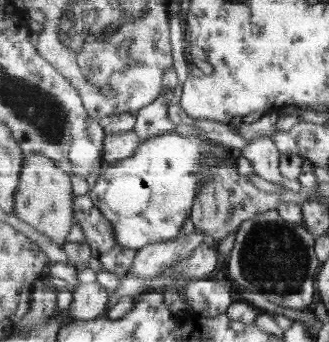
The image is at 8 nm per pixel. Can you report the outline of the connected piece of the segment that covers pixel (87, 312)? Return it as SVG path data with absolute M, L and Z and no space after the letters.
M99 282L79 284L72 289L73 299L67 310L67 315L74 321L92 321L106 316L110 294L107 288Z

